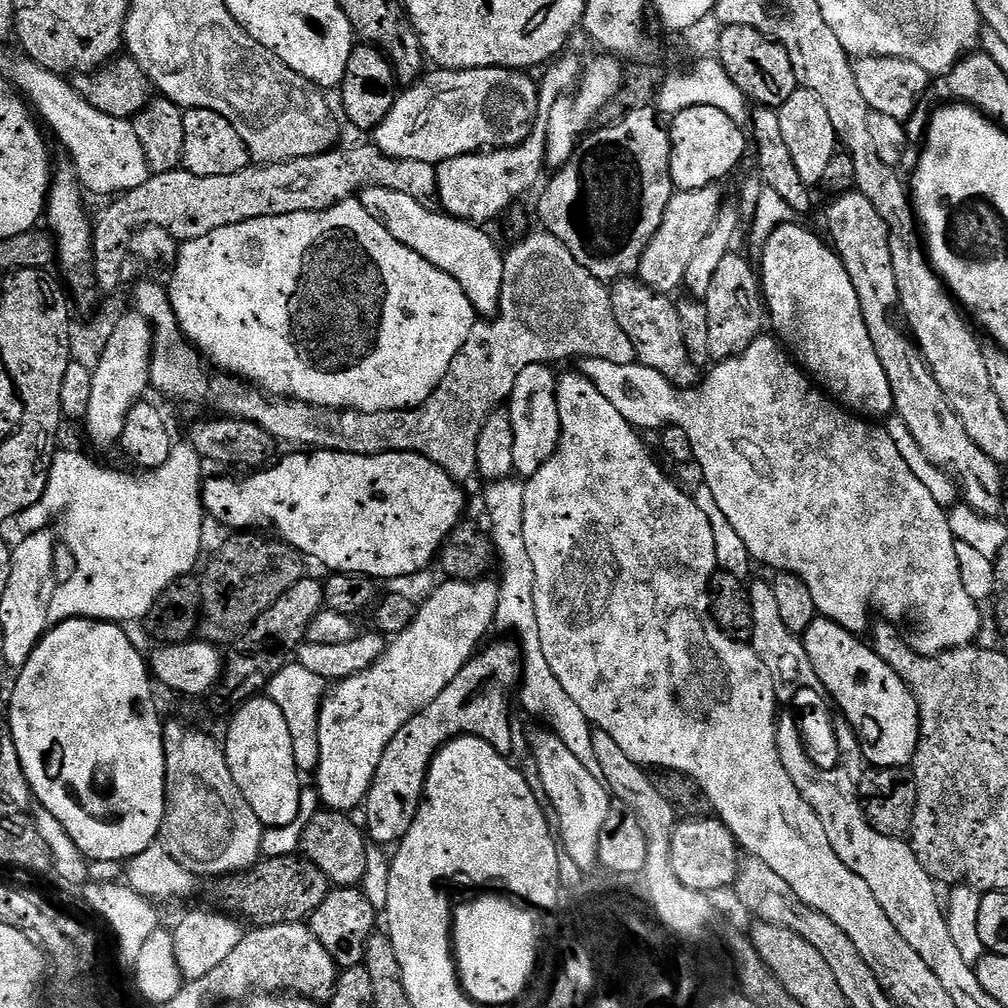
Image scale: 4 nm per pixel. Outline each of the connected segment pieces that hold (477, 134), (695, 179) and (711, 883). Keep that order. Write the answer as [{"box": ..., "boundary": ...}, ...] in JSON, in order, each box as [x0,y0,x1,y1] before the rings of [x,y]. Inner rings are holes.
[{"box":[374,68,541,165],"boundary":[[[462,68],[430,72],[397,95],[390,114],[374,130],[376,147],[390,158],[414,158],[439,165],[442,160],[471,152],[512,148],[532,133],[536,115],[541,115],[540,90],[527,71]]]},{"box":[670,106,750,191],"boundary":[[[690,106],[670,120],[672,157],[670,174],[672,183],[679,191],[713,187],[716,180],[724,180],[740,164],[744,151],[750,148],[745,129],[714,106]]]},{"box":[672,818,742,894],"boundary":[[[684,818],[677,823],[672,832],[672,865],[678,874],[678,880],[684,886],[699,892],[716,894],[719,888],[735,885],[736,876],[740,873],[742,849],[736,841],[736,836],[718,818]]]}]

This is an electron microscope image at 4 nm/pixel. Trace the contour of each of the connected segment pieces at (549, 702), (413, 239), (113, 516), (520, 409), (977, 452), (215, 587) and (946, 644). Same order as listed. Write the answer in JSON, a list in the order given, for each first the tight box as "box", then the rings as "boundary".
[{"box":[484,478,605,782],"boundary":[[[509,478],[507,480],[494,480],[487,485],[484,492],[484,508],[488,511],[488,524],[492,544],[496,547],[498,557],[498,610],[496,611],[496,623],[498,628],[514,632],[517,643],[520,645],[521,660],[523,662],[523,674],[521,676],[518,700],[522,702],[523,708],[532,716],[540,719],[543,725],[550,727],[552,731],[562,739],[578,762],[590,771],[590,774],[598,781],[604,782],[605,774],[602,766],[599,765],[599,759],[595,756],[592,733],[594,731],[589,720],[586,718],[578,705],[572,701],[570,694],[562,687],[562,682],[554,675],[554,670],[550,667],[550,662],[546,659],[546,654],[542,649],[542,638],[539,637],[538,616],[534,603],[534,562],[530,559],[530,550],[526,550],[526,494],[524,493],[524,484],[519,479]]]},{"box":[358,186,505,318],"boundary":[[[382,186],[363,189],[358,199],[374,219],[382,222],[402,246],[410,246],[422,258],[453,276],[460,283],[481,317],[491,318],[500,311],[500,295],[504,281],[505,253],[484,233],[483,227],[449,216],[443,210],[433,210],[422,202],[414,202],[410,194],[388,190]]]},{"box":[35,442,206,622],"boundary":[[[176,442],[172,445],[170,458],[155,470],[149,471],[144,476],[127,476],[124,472],[115,472],[112,468],[96,468],[96,464],[88,456],[83,456],[80,452],[57,451],[56,457],[52,459],[52,469],[48,475],[48,485],[42,494],[42,498],[37,502],[35,511],[39,512],[68,512],[64,516],[64,540],[68,543],[68,548],[72,551],[72,556],[76,559],[76,569],[72,572],[72,577],[68,581],[61,583],[54,594],[54,602],[50,605],[50,620],[59,622],[62,620],[110,620],[113,622],[125,622],[124,620],[141,620],[147,617],[148,613],[156,604],[157,598],[178,578],[189,575],[193,571],[192,567],[200,560],[200,547],[204,544],[204,520],[206,513],[204,510],[204,497],[202,489],[206,479],[206,462],[194,450],[194,446],[187,442]]]},{"box":[510,364,560,478],"boundary":[[[535,364],[534,366],[526,366],[522,370],[522,374],[518,374],[518,382],[514,382],[514,390],[510,397],[510,411],[512,421],[514,422],[514,472],[517,477],[527,478],[533,476],[537,470],[545,464],[554,454],[554,450],[560,445],[560,415],[558,414],[558,402],[556,401],[556,382],[557,373],[552,373],[553,369],[547,364]]]},{"box":[828,190,1004,517],"boundary":[[[859,190],[841,192],[831,198],[832,205],[828,208],[828,228],[832,231],[833,240],[831,243],[842,266],[846,266],[846,274],[850,274],[850,282],[854,282],[854,291],[858,294],[858,302],[862,306],[862,318],[866,318],[866,330],[870,330],[870,342],[874,342],[874,354],[878,354],[878,362],[882,362],[882,370],[886,370],[886,382],[890,382],[895,415],[906,422],[918,446],[922,446],[922,452],[941,468],[954,474],[959,491],[962,493],[963,503],[983,516],[999,517],[1002,513],[1000,511],[1004,508],[1004,480],[1000,477],[1001,465],[991,456],[987,456],[976,445],[974,438],[970,438],[970,434],[966,434],[966,426],[962,426],[946,394],[942,394],[942,386],[934,382],[934,374],[928,369],[924,355],[920,353],[920,347],[905,331],[898,319],[900,299],[898,281],[894,278],[894,261],[890,258],[890,234],[882,214],[878,214],[878,206],[874,206],[874,202],[870,202],[870,198],[866,198],[866,194],[862,194]]]},{"box":[199,534,305,646],"boundary":[[[232,534],[232,537],[216,552],[208,564],[204,576],[199,577],[202,586],[202,610],[199,635],[217,646],[231,645],[240,639],[252,624],[278,602],[300,580],[305,579],[303,552],[285,544],[283,539],[267,540],[260,534]]]},{"box":[578,334,981,656],"boundary":[[[761,334],[757,340],[750,342],[750,346],[737,356],[731,356],[729,360],[721,360],[707,373],[708,377],[701,379],[698,386],[691,388],[678,388],[665,376],[658,374],[658,370],[648,368],[639,362],[635,364],[619,364],[618,362],[606,362],[606,358],[581,359],[578,364],[580,375],[586,377],[602,395],[606,402],[614,405],[614,410],[626,418],[633,428],[645,430],[644,428],[663,429],[665,426],[681,428],[686,430],[690,438],[693,461],[700,463],[702,483],[710,487],[711,493],[715,495],[720,509],[734,526],[736,533],[746,544],[746,550],[757,565],[765,564],[768,568],[774,568],[777,573],[792,572],[797,575],[810,588],[810,595],[814,598],[814,606],[817,613],[823,619],[833,620],[840,624],[847,632],[864,634],[869,631],[868,615],[872,608],[881,612],[883,619],[888,622],[896,620],[908,620],[909,632],[906,639],[916,652],[924,656],[937,656],[940,652],[949,652],[952,648],[967,648],[973,643],[972,640],[980,632],[980,608],[981,605],[970,594],[966,594],[966,586],[962,586],[962,574],[958,574],[958,554],[956,553],[957,539],[951,532],[949,513],[945,505],[940,504],[918,482],[914,470],[906,462],[906,458],[898,450],[894,438],[890,438],[887,427],[869,422],[859,415],[853,414],[849,409],[841,406],[827,392],[821,390],[814,383],[813,377],[805,372],[795,359],[786,351],[785,345],[775,335]]]}]

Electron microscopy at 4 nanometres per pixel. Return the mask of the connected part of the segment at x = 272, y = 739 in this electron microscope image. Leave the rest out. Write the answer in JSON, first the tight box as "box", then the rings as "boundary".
{"box":[222,698,302,829],"boundary":[[[267,698],[256,699],[245,700],[231,713],[227,721],[228,737],[222,740],[224,756],[228,759],[230,774],[234,774],[234,782],[238,782],[246,802],[250,802],[265,829],[289,826],[298,818],[302,787],[302,773],[296,767],[290,726],[276,703]]]}

